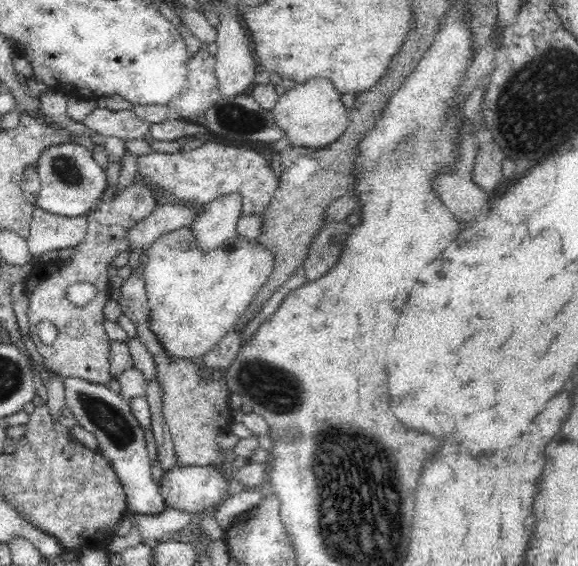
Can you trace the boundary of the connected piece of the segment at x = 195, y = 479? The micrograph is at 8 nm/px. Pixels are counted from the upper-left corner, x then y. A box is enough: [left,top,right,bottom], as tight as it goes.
[159,465,229,515]

